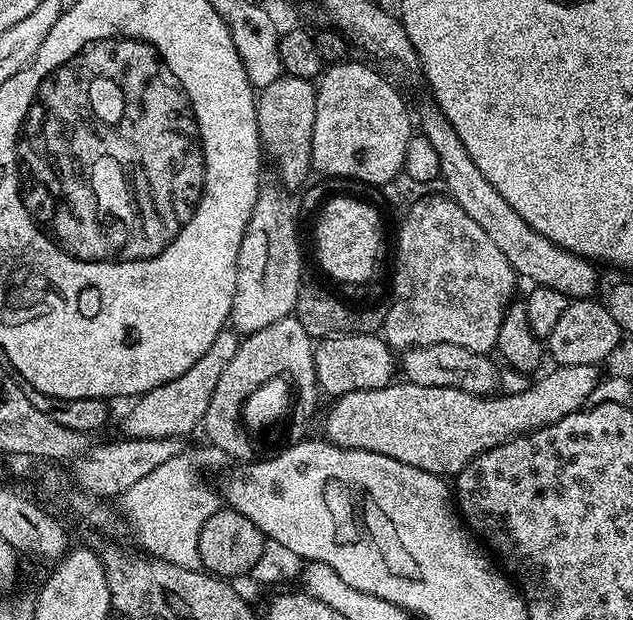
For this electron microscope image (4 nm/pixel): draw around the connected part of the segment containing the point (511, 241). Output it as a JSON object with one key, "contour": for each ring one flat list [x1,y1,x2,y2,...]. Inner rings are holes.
{"contour":[[427,103,416,109,416,125,420,128,421,136,432,143,432,148,436,150,436,155,440,159,440,181,446,184,445,192,450,200,472,218,472,223,480,223,484,227,488,239,504,251,504,257,508,263,512,263,514,272,519,278,526,277,535,286,560,291,560,295,569,297,571,301,588,301,595,296,598,289,598,269,595,262,587,257,580,257,575,253,570,253,559,245,553,245,549,239,540,235,520,215,512,211,512,207,498,194,496,189,480,175,480,169,476,163,472,163,472,155,464,148,464,143,460,143,460,135,448,123,448,119,441,113,438,106]]}

